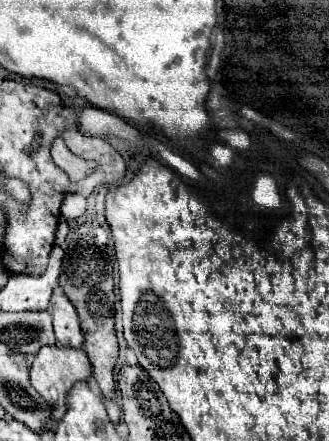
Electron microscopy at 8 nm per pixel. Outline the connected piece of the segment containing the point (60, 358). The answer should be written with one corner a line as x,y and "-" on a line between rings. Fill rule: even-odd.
45,346
39,350
39,354
33,360
33,366
29,370
29,380
31,386
43,396
43,400
53,408
51,410
51,420
53,424
59,422
59,418
65,414
65,394
67,390
79,382
85,380
91,374
91,364
87,360
87,354
83,350
73,350
73,348
59,348
59,346

